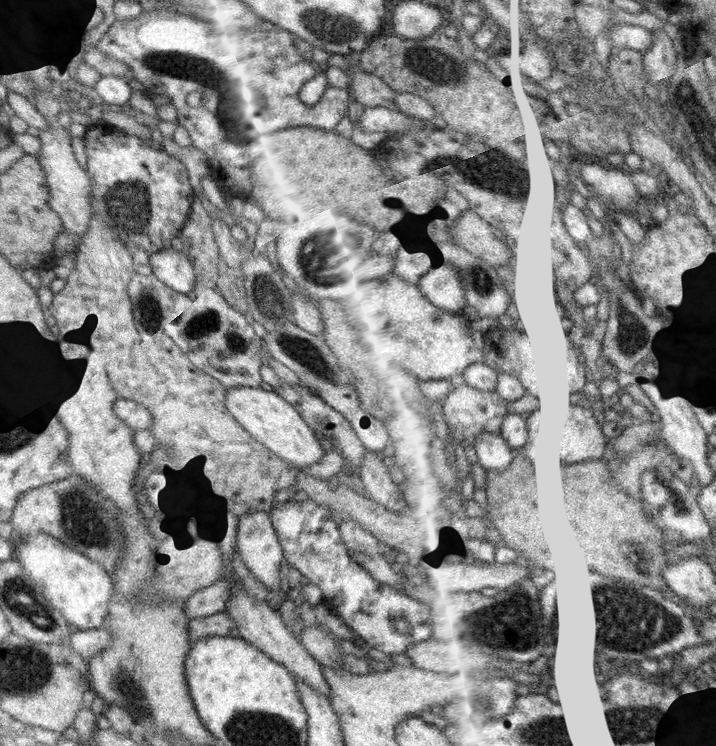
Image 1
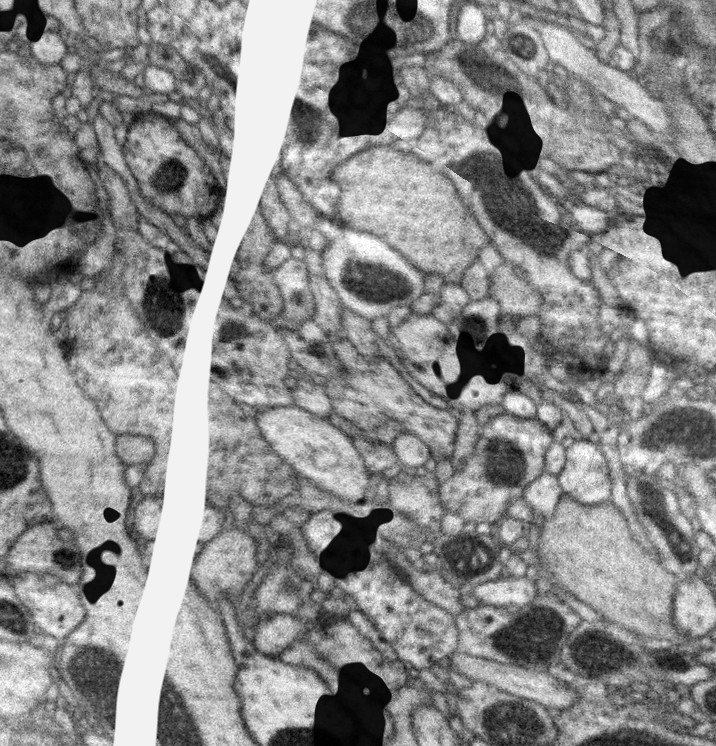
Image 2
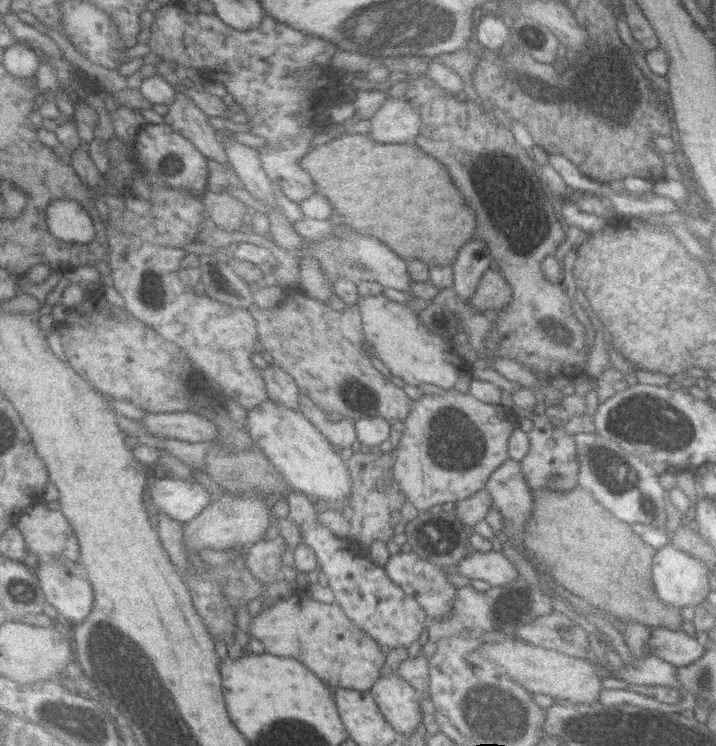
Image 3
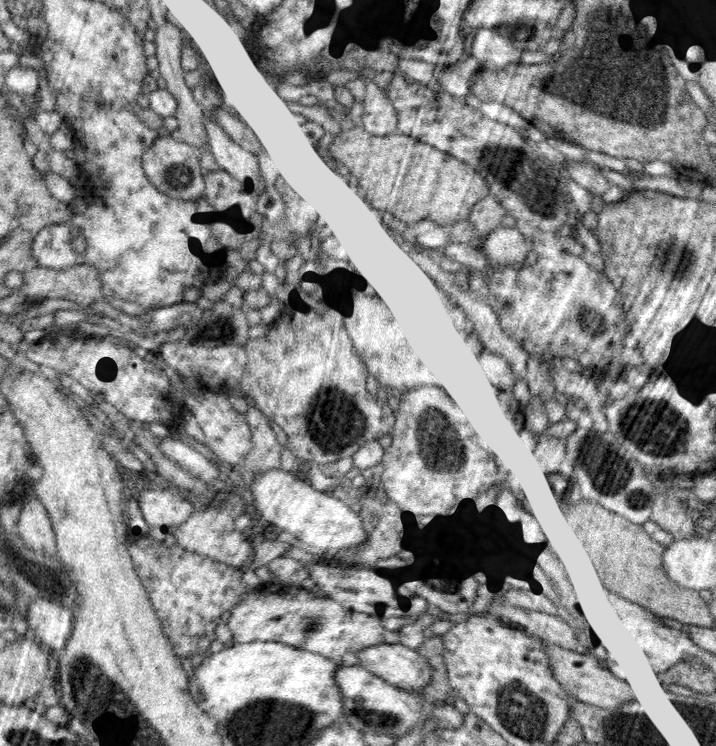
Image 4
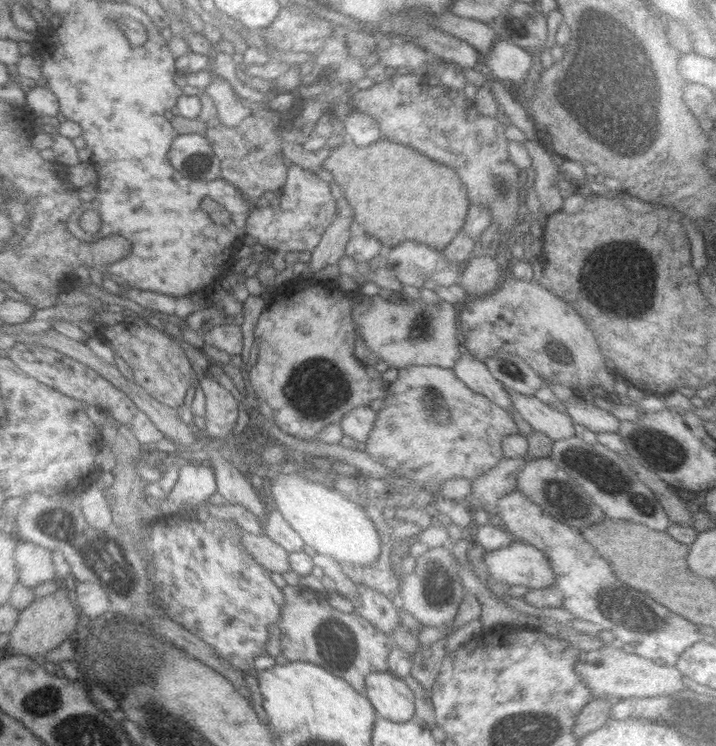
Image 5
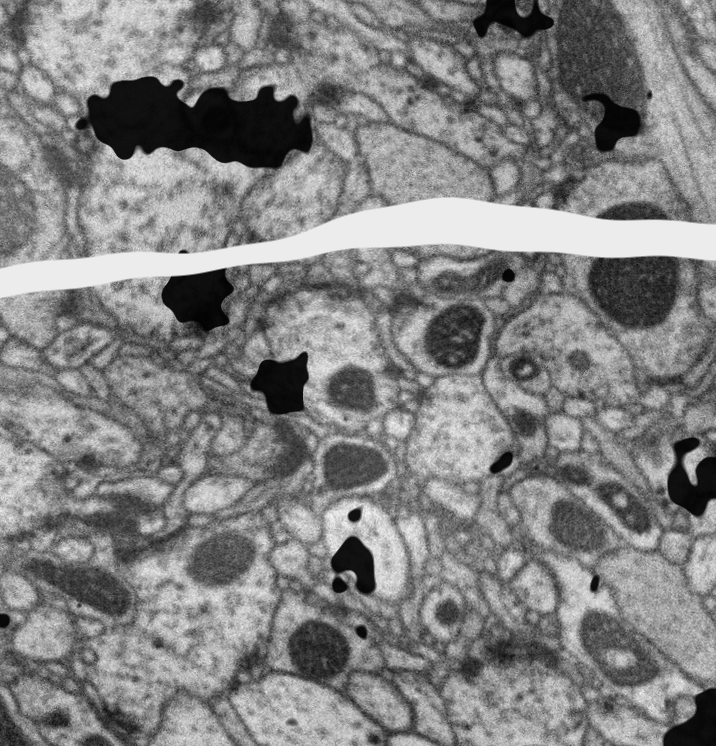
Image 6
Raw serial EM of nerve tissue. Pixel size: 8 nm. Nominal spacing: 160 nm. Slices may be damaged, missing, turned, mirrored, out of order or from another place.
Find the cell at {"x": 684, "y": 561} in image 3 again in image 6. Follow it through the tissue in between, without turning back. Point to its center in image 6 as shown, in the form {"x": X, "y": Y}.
{"x": 708, "y": 561}

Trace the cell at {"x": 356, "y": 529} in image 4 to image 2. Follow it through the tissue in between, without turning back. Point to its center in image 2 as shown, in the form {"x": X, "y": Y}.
{"x": 313, "y": 443}

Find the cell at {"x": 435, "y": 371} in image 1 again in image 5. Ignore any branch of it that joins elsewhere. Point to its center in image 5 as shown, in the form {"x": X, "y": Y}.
{"x": 422, "y": 334}

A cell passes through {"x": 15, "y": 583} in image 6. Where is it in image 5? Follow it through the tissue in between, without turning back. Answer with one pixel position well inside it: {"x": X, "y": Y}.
{"x": 37, "y": 566}

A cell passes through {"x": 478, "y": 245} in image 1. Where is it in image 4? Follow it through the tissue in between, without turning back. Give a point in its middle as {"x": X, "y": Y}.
{"x": 505, "y": 247}

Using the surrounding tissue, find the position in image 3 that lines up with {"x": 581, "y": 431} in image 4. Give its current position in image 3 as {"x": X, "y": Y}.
{"x": 578, "y": 434}

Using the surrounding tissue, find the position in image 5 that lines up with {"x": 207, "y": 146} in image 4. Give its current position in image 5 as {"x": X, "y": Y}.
{"x": 223, "y": 141}

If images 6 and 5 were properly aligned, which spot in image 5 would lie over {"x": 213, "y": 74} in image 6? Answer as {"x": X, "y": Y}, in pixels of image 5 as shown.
{"x": 199, "y": 120}

